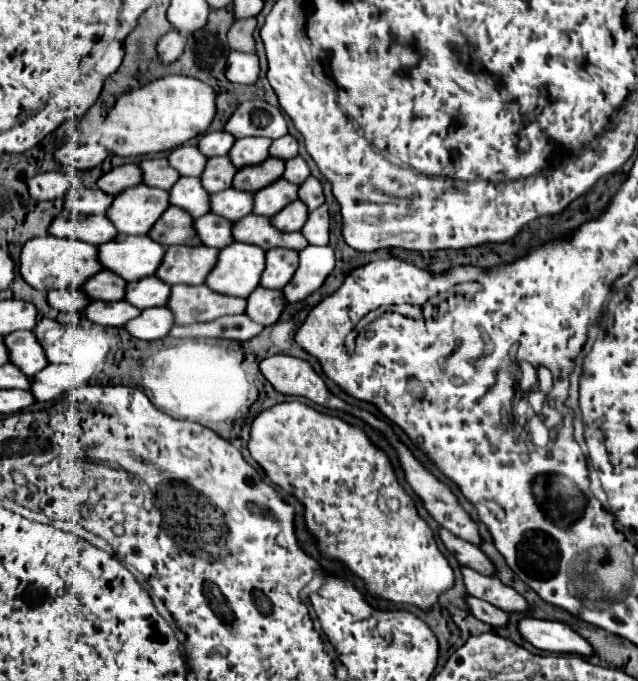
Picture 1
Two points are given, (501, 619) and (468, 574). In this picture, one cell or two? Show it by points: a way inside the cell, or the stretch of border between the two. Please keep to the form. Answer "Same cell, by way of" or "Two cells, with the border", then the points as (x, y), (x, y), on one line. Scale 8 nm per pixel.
Two cells, with the border (467, 594), (483, 599), (507, 613)

